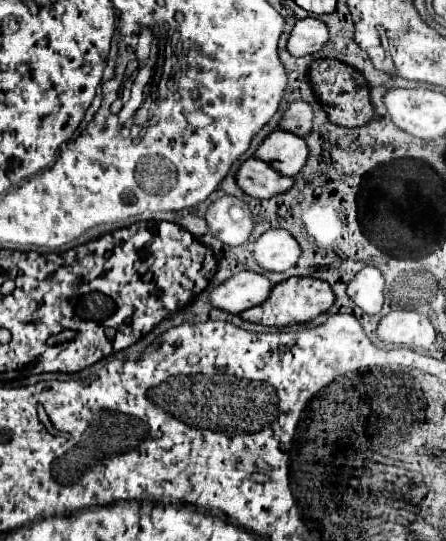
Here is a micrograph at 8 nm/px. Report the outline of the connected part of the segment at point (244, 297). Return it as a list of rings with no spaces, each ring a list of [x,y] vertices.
[[[239,272],[211,290],[209,304],[229,314],[241,314],[263,302],[271,292],[271,286],[271,280],[259,272]]]

